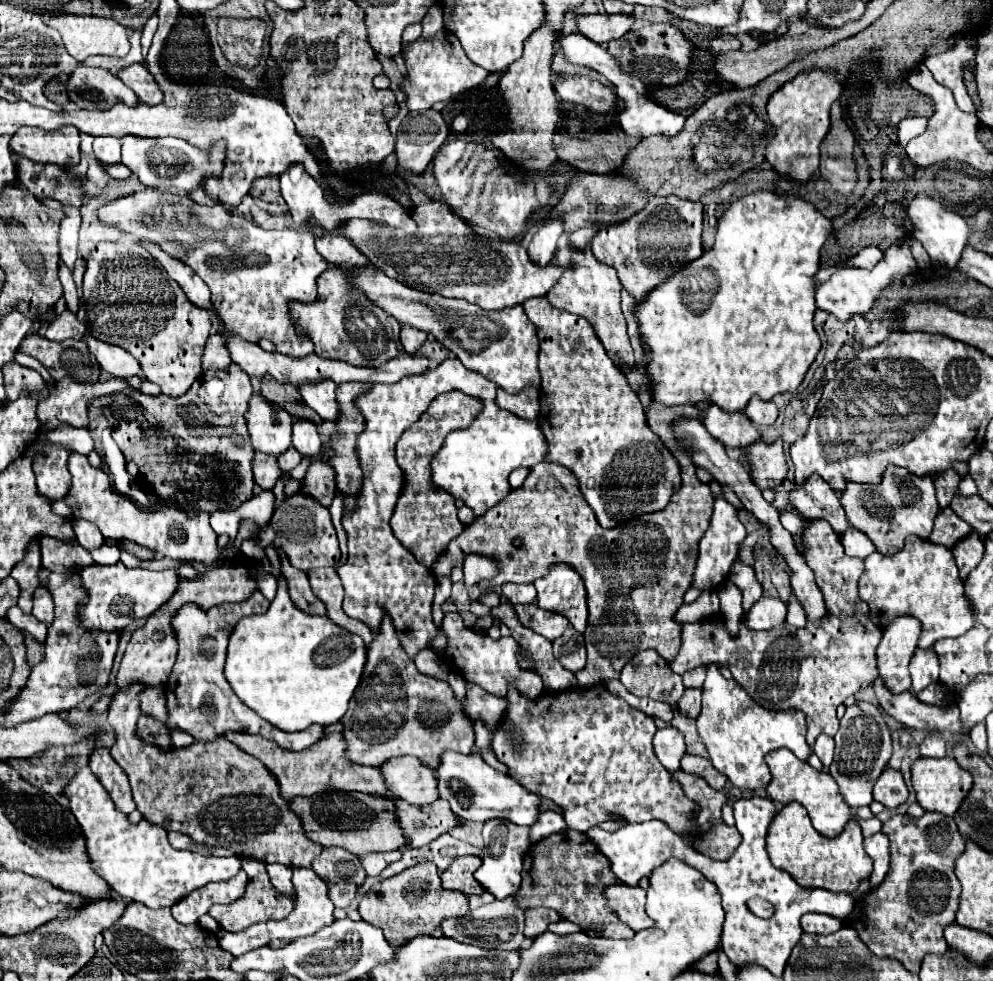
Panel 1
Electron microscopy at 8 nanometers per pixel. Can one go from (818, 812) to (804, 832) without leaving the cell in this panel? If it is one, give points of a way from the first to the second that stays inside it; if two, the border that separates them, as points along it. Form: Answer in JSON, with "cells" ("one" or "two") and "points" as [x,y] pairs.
{"cells":"two","points":[[791,804],[799,803],[803,806],[807,810],[815,830],[821,836],[825,836],[825,838],[834,839]]}

